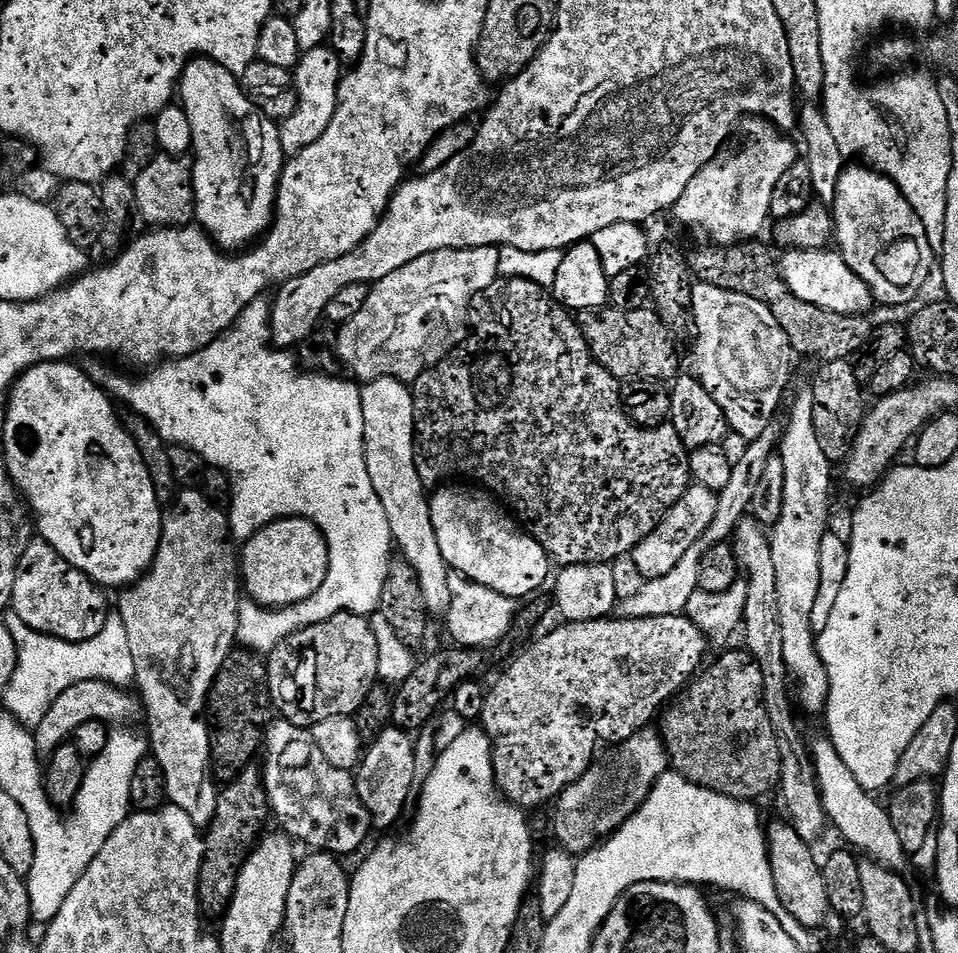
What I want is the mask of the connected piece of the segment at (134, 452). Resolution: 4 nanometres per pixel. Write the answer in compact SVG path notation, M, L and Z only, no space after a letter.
M53 362L51 364L36 364L33 368L20 374L19 380L12 385L4 412L4 452L2 458L8 467L10 478L20 490L20 495L24 497L29 509L34 513L34 524L39 535L70 566L77 568L82 574L86 574L105 590L123 590L136 583L148 567L152 565L152 559L156 557L158 542L160 541L160 526L162 523L162 501L156 496L154 482L150 482L150 474L146 470L146 462L142 462L142 454L138 454L138 446L134 446L132 435L127 427L116 417L116 412L112 409L113 397L109 396L99 384L92 381L91 376L83 367L75 368L72 362Z

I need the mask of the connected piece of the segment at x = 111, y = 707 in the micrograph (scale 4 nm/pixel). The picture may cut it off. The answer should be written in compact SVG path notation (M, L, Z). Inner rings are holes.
M104 681L77 682L68 690L63 690L53 704L46 710L39 725L34 728L37 750L40 754L51 754L58 745L65 743L73 732L82 726L82 722L103 720L105 724L114 726L123 716L140 716L142 704L135 695L132 696L123 687L107 684Z

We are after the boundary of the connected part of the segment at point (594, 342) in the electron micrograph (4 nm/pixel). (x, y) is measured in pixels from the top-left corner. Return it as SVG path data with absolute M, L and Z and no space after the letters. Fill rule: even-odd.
M605 306L590 312L579 313L578 323L580 332L588 343L588 349L592 352L593 360L601 364L617 380L668 382L677 375L676 348L672 345L671 336L673 333L660 319L659 313L651 307L645 306L638 310L623 312L617 308Z

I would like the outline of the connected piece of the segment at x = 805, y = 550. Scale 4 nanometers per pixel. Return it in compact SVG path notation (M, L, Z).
M804 386L804 389L796 396L796 401L792 404L792 413L788 416L788 429L785 427L782 432L782 439L778 445L778 455L782 462L782 470L786 470L786 494L782 498L782 514L778 522L774 525L770 532L770 539L772 541L772 561L774 562L774 570L778 574L778 618L782 622L782 654L786 658L789 669L794 670L800 675L800 704L799 707L805 708L808 712L823 713L828 707L828 675L824 669L824 665L820 662L820 653L816 650L816 641L818 639L817 633L812 630L812 623L810 622L810 614L814 614L814 602L818 599L818 550L822 550L822 538L830 530L828 524L828 515L832 512L832 468L834 468L833 461L826 458L826 454L822 450L822 445L818 442L818 434L814 430L814 394L811 387Z

